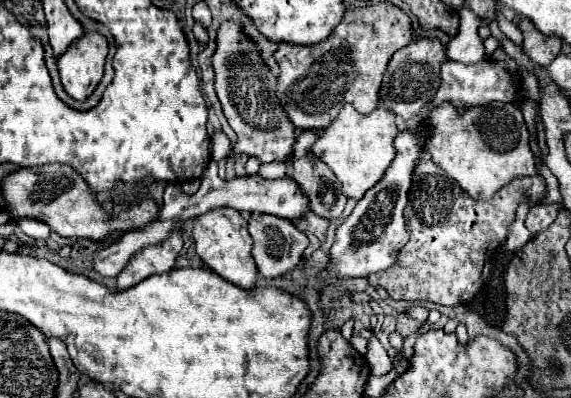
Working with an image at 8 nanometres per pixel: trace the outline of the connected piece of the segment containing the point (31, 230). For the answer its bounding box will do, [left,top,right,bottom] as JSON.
[18,219,50,241]

